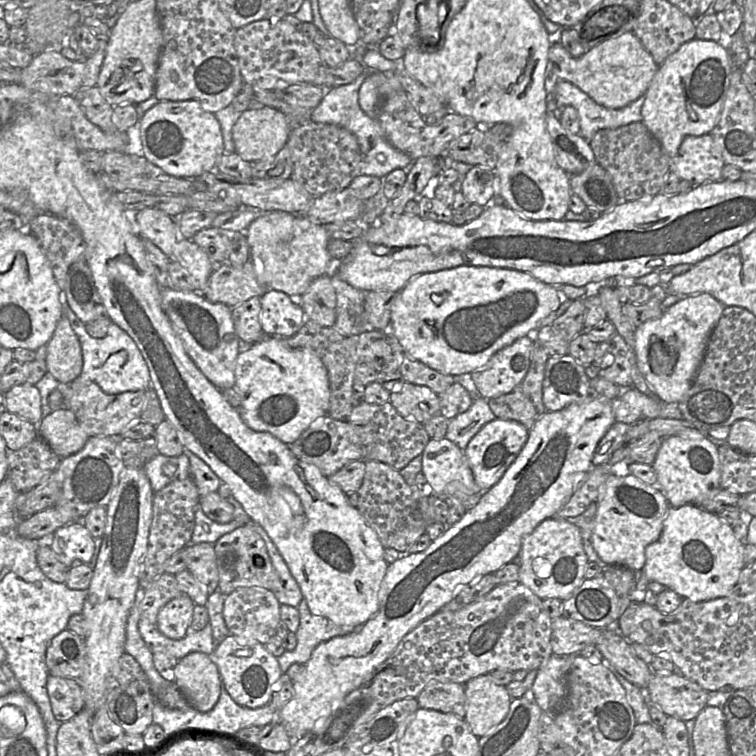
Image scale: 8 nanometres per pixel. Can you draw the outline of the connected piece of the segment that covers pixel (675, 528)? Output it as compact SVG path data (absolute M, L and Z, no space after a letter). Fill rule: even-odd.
M696 505L671 507L660 537L645 549L646 560L641 573L649 582L658 582L692 602L725 597L745 567L744 548L731 525L716 513Z

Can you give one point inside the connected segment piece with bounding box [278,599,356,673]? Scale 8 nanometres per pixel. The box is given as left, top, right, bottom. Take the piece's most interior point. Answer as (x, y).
(313, 630)

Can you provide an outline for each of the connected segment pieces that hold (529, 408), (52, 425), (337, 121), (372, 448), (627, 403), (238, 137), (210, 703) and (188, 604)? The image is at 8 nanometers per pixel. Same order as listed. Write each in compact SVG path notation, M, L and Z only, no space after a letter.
M534 341L530 368L524 380L512 392L488 399L496 418L519 422L530 430L548 412L543 404L543 381L548 359L545 349Z
M67 408L52 412L43 418L37 426L39 437L60 458L80 451L89 438L74 413Z
M366 69L349 84L327 89L323 100L312 110L308 120L314 123L337 125L352 132L356 136L360 147L360 162L355 168L355 176L368 175L384 179L395 169L408 170L413 160L388 142L376 118L369 117L359 105L359 89L370 71Z
M365 401L353 406L349 416L345 419L356 430L364 447L364 458L367 461L379 461L394 469L401 470L411 460L421 456L428 442L431 440L425 430L425 423L421 424L402 417L395 407L386 402L383 404L369 404Z
M623 389L612 401L612 411L616 422L628 425L656 418L683 420L677 403L664 403L636 389Z
M273 107L247 109L232 128L235 153L248 162L272 158L287 144L291 130L288 117Z
M192 652L174 670L174 683L187 702L199 712L213 709L221 692L221 675L211 657Z
M188 595L172 599L158 613L158 630L173 640L184 638L192 621L193 608L194 603Z

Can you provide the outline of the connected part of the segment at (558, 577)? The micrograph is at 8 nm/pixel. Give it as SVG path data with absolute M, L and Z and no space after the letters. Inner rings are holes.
M556 517L542 521L524 538L515 561L519 565L518 581L542 601L547 598L561 601L569 598L585 580L588 564L579 528L568 520Z

